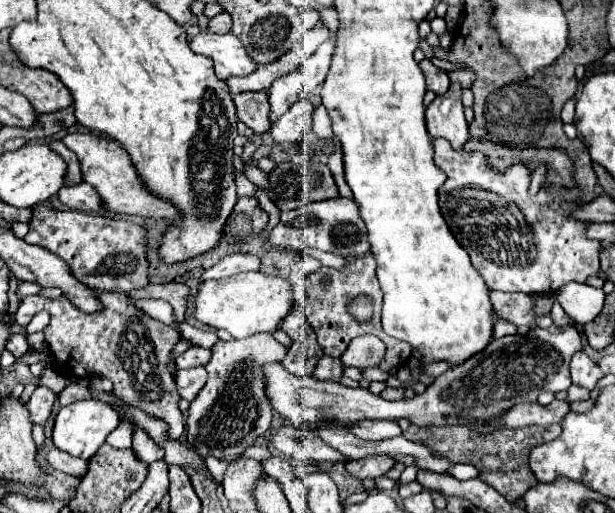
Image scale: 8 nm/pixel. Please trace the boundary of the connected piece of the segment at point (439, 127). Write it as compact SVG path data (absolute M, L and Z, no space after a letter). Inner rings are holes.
M452 82L446 94L434 98L426 110L426 126L432 138L446 138L454 150L460 150L466 144L470 136L464 120L460 82Z

